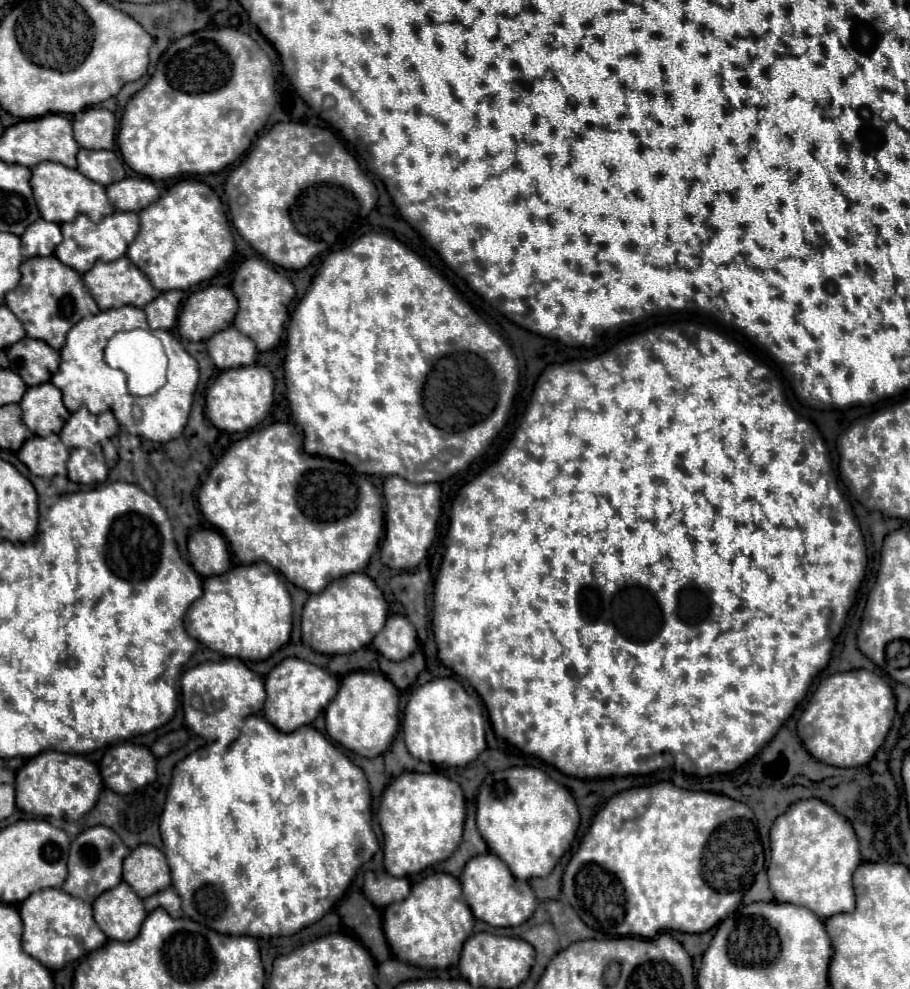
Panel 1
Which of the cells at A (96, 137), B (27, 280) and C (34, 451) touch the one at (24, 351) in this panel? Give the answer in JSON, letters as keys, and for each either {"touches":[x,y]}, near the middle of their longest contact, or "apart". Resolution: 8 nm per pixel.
{"A":"apart","B":{"touches":[44,342]},"C":"apart"}

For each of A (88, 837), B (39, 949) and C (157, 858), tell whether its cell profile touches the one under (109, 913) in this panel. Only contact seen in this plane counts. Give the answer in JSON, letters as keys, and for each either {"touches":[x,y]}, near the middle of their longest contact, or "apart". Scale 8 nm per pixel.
{"A":{"touches":[106,890]},"B":{"touches":[98,924]},"C":{"touches":[132,889]}}

